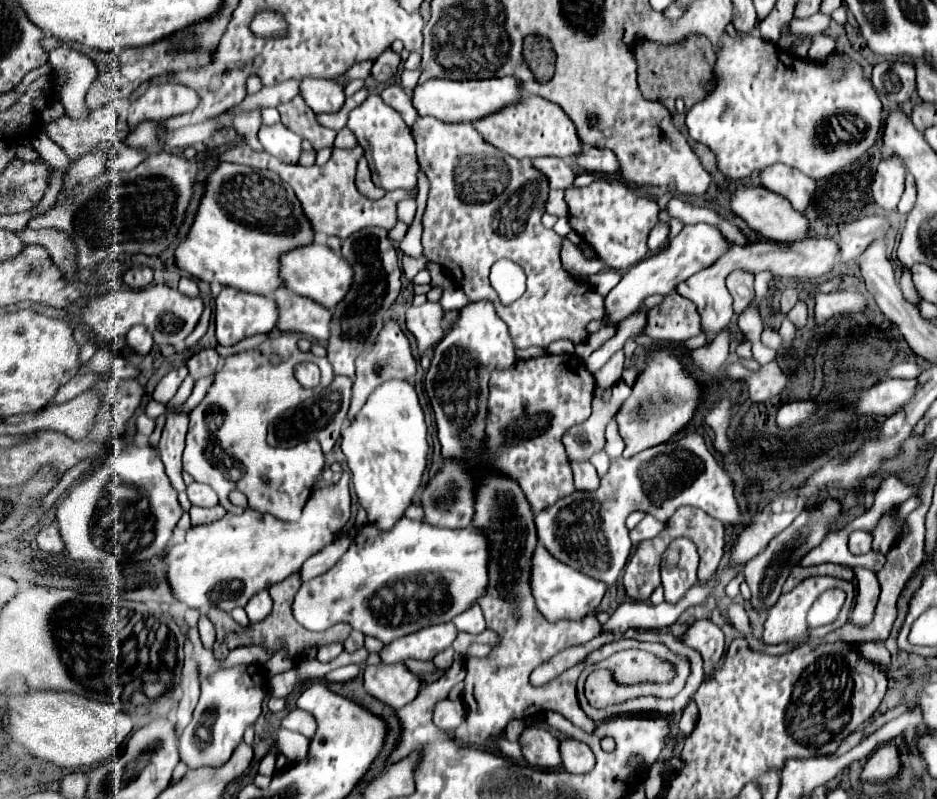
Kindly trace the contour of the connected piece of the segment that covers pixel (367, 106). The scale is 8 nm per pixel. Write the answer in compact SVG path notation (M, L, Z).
M369 93L367 101L359 105L349 115L347 127L357 135L359 145L365 149L365 159L369 161L369 169L373 173L373 183L385 191L395 189L413 189L417 185L417 155L415 155L415 139L411 129L405 125L401 115L383 103L377 93Z

